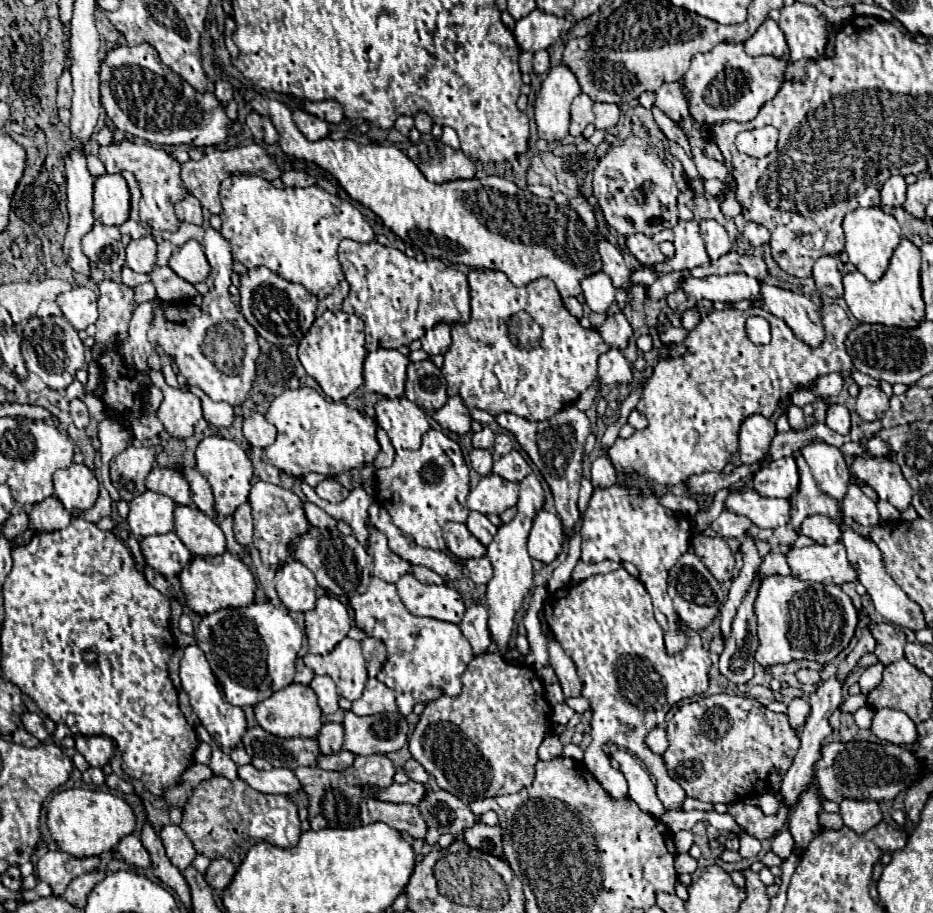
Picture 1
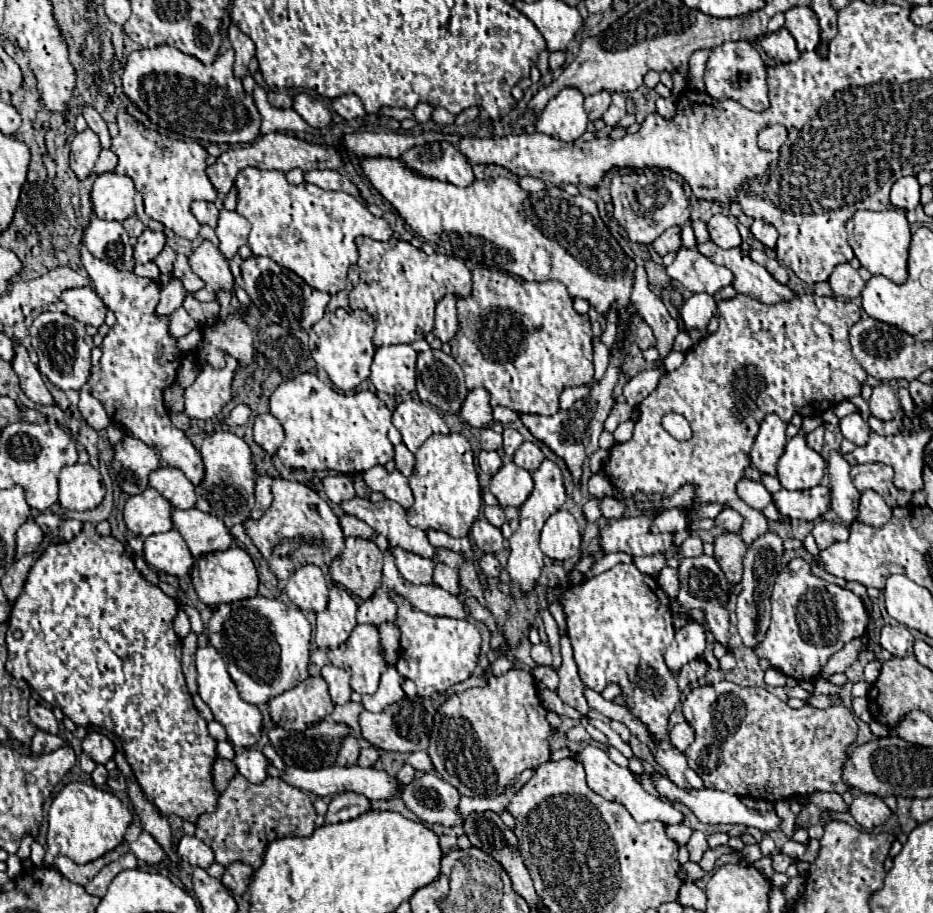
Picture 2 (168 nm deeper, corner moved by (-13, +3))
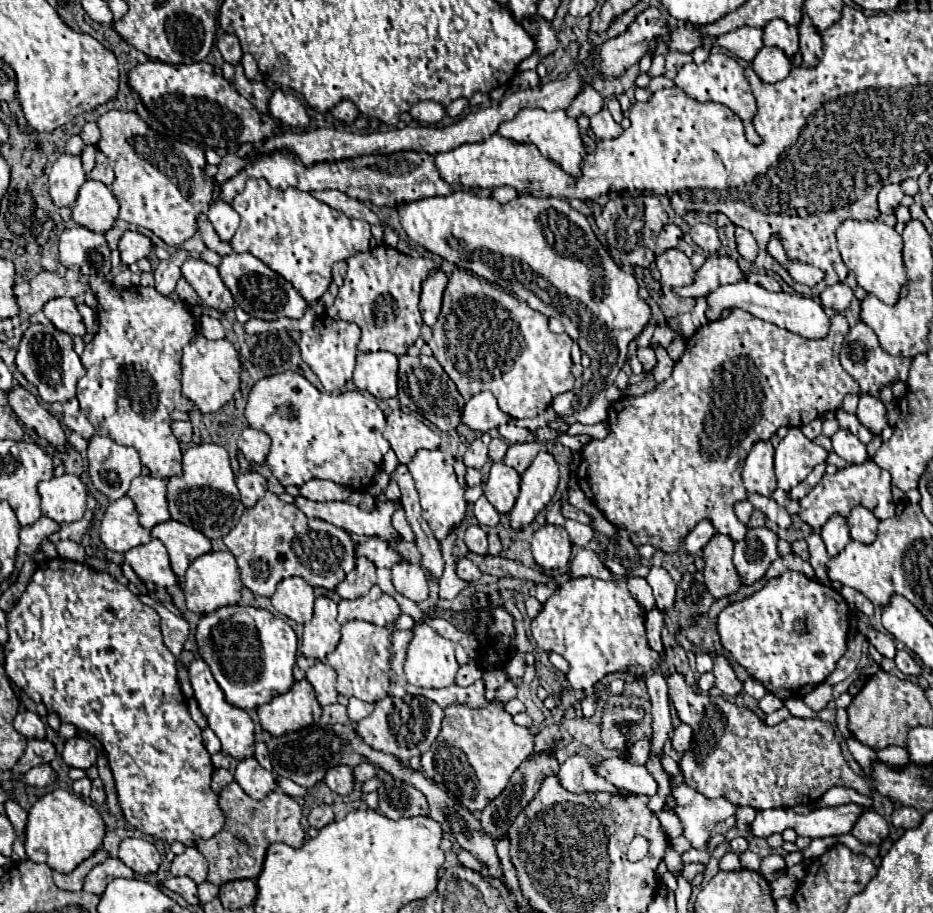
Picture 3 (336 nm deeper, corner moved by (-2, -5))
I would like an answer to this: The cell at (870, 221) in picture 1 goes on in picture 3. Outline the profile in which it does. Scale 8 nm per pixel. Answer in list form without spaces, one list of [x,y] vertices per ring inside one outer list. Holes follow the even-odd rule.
[[[844,221],[836,229],[838,237],[838,251],[846,263],[846,267],[856,275],[858,285],[874,293],[888,305],[898,301],[900,287],[906,283],[904,263],[902,263],[902,237],[896,233],[894,227],[882,221]]]

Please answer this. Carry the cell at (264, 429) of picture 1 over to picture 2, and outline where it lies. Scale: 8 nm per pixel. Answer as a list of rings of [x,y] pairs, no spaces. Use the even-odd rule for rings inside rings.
[[[271,413],[259,415],[253,423],[253,439],[259,447],[273,455],[283,443],[283,427]]]

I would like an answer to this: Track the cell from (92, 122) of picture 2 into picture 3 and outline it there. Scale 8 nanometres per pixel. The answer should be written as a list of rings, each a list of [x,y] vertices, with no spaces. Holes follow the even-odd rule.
[[[96,147],[96,167],[90,173],[90,179],[94,181],[102,181],[104,185],[110,185],[114,181],[114,173],[106,161],[106,155]]]

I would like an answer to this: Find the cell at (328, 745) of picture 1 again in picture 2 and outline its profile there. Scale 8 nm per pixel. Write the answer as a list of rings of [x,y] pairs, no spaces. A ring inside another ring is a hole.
[[[345,737],[337,755],[337,765],[355,765],[357,757],[359,757],[359,741],[355,737]]]

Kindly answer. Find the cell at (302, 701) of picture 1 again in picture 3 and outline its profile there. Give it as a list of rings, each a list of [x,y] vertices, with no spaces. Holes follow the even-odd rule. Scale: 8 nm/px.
[[[298,681],[294,687],[274,697],[270,703],[258,707],[260,725],[272,735],[284,735],[290,731],[300,731],[320,719],[322,707],[316,701],[314,689],[308,681]]]

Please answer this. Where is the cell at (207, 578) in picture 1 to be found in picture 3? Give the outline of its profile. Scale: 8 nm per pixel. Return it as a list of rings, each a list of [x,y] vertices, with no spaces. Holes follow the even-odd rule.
[[[210,551],[194,559],[184,577],[184,595],[186,595],[188,609],[200,615],[214,613],[216,609],[226,605],[236,605],[242,595],[242,581],[240,581],[240,571],[238,571],[234,555],[228,551],[224,553]]]

